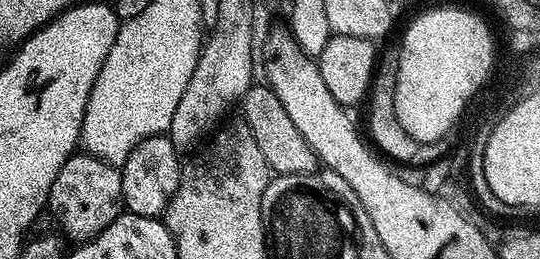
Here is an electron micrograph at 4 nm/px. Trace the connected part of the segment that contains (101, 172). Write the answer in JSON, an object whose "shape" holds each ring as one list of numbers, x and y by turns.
{"shape":[[74,153,64,164,64,168,56,172,56,180,52,180,48,210,49,213,54,213,54,218,58,221,57,229,67,239,70,237,71,243,90,241,123,213,121,169,91,154]]}

